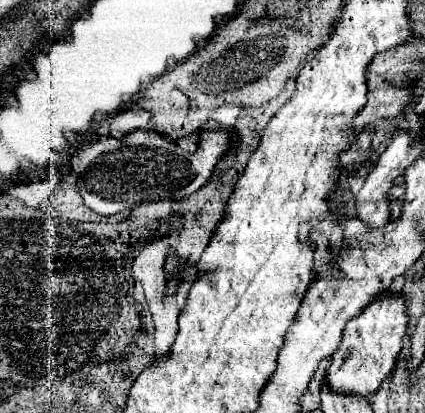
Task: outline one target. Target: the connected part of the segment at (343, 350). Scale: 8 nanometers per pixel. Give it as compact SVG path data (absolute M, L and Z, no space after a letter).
M382 293L360 317L354 317L348 321L344 329L344 337L336 353L332 355L330 367L328 367L328 387L332 393L338 395L358 395L358 397L370 397L376 393L384 379L394 371L398 353L402 349L402 339L406 335L408 319L406 319L406 305L404 297L396 293Z

